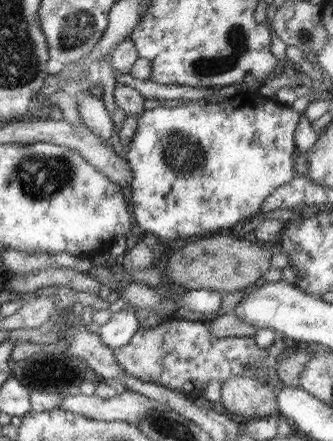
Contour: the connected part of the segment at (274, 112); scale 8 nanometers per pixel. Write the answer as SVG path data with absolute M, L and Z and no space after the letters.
M237 92L233 97L218 103L200 104L199 102L191 101L164 107L158 105L157 108L144 110L138 116L139 121L136 132L127 147L125 158L134 174L132 192L127 193L127 195L134 208L132 210L134 218L140 228L145 231L145 235L159 244L176 240L176 238L193 240L208 237L225 233L234 228L240 221L242 223L246 217L259 212L260 206L265 204L266 198L269 198L278 188L281 188L284 184L289 184L298 176L296 158L294 158L294 154L298 152L294 133L300 116L302 116L302 113L292 109L291 106L278 103L272 97L265 97L257 93L253 94L252 92Z

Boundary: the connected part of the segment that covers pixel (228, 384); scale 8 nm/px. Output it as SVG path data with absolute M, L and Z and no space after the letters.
M233 376L221 384L224 414L237 416L240 423L278 414L276 392L257 378Z

